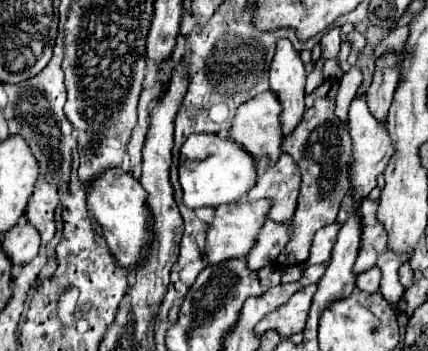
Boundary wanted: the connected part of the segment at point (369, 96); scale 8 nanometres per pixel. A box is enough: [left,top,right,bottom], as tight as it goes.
[366,50,398,122]

